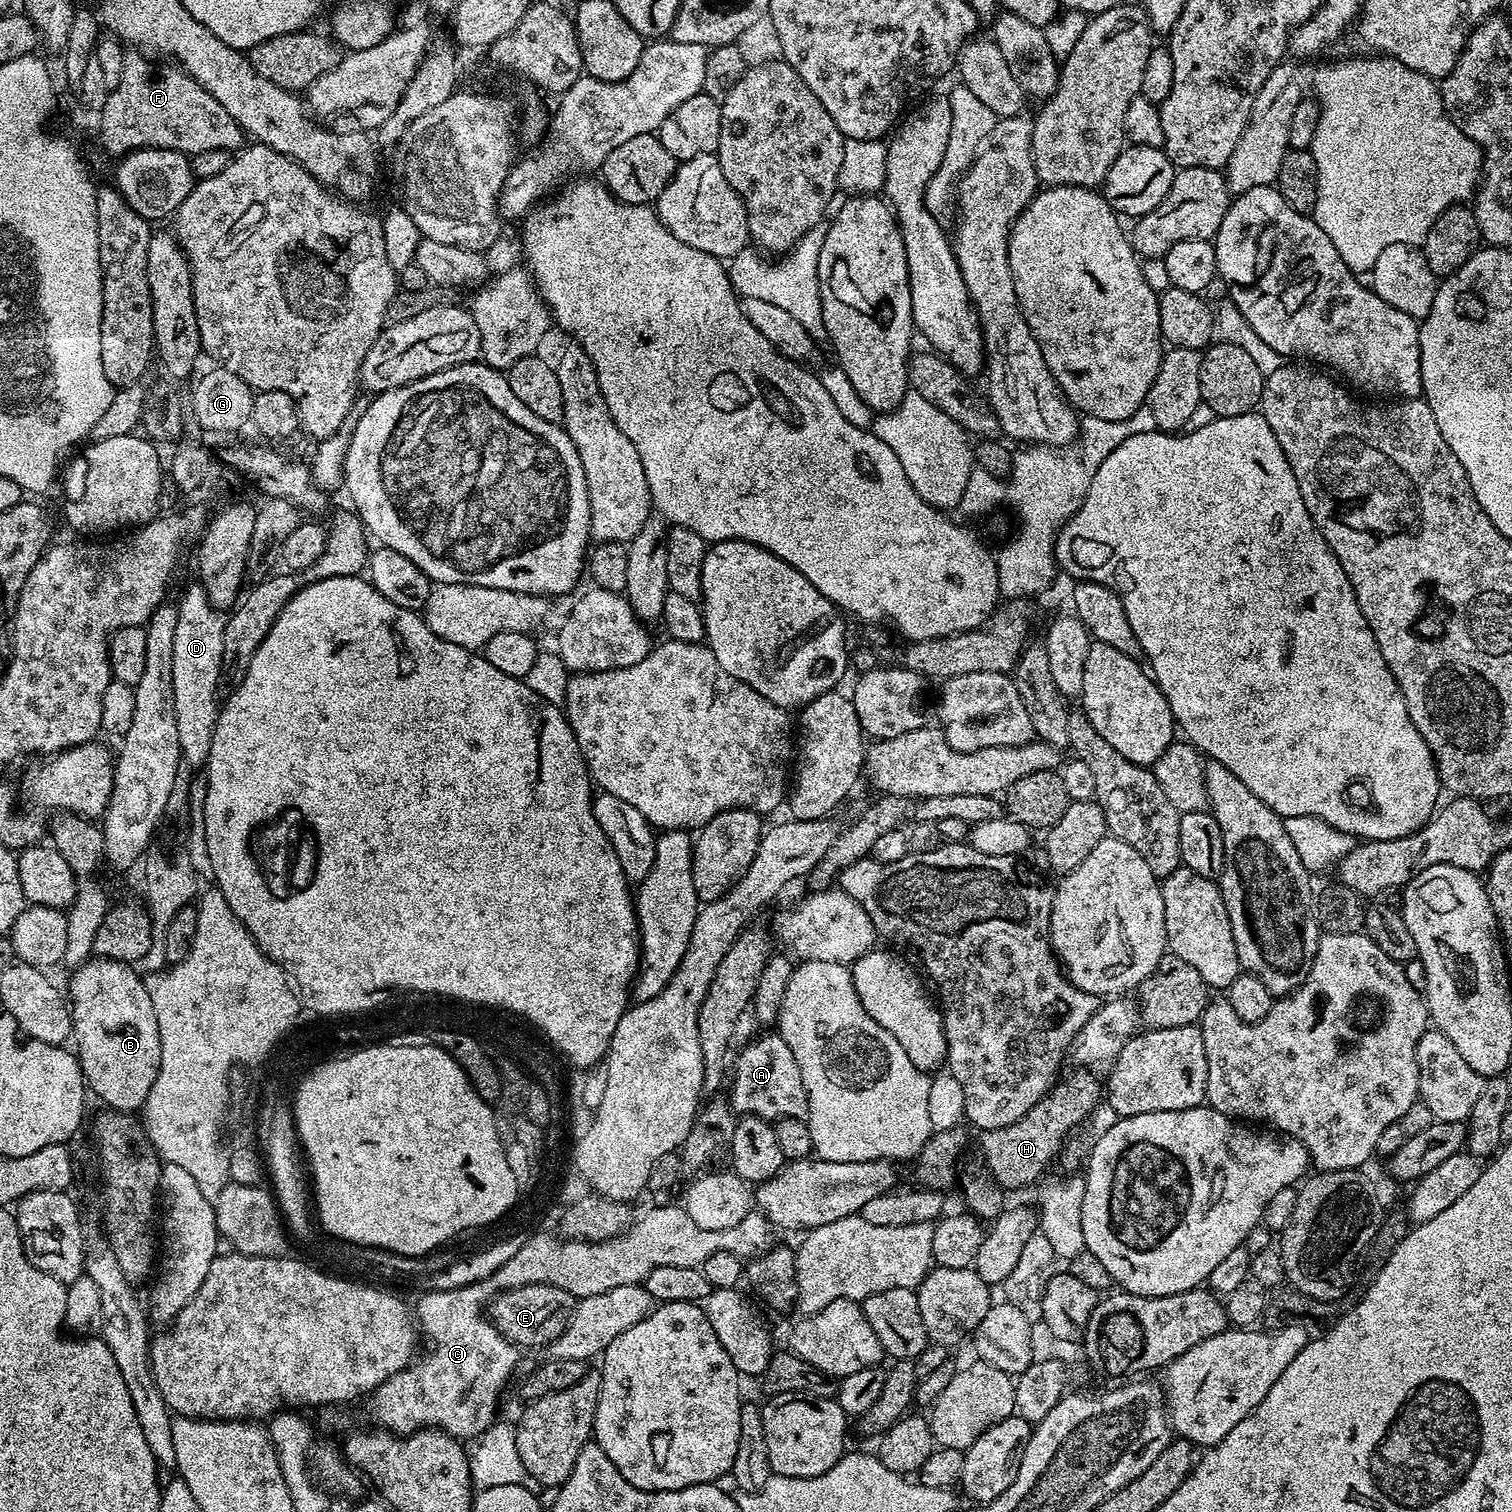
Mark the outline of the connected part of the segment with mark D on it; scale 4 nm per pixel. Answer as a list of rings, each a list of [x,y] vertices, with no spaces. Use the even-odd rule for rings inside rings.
[[[193,582],[176,604],[178,626],[174,626],[174,718],[178,721],[178,746],[180,755],[192,769],[205,767],[210,758],[210,742],[214,742],[216,719],[222,707],[218,699],[218,685],[222,672],[222,634],[225,617],[221,609],[215,608],[206,594],[203,584]]]

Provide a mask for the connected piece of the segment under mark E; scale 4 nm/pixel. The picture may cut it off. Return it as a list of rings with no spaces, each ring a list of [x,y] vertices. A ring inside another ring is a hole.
[[[531,1284],[497,1292],[490,1301],[490,1319],[510,1343],[524,1348],[540,1348],[552,1343],[566,1330],[568,1319],[578,1303],[564,1288],[553,1284]]]

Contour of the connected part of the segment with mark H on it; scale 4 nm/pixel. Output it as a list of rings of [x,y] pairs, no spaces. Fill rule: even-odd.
[[[1076,1070],[1073,1076],[1065,1075],[1026,1114],[1010,1126],[1002,1126],[993,1132],[981,1135],[980,1148],[984,1151],[987,1171],[1004,1190],[1024,1188],[1032,1184],[1052,1164],[1052,1159],[1064,1148],[1068,1135],[1087,1121],[1102,1103],[1102,1080],[1092,1070]],[[1065,1079],[1065,1080],[1064,1080]],[[1064,1080],[1064,1081],[1063,1081]]]

